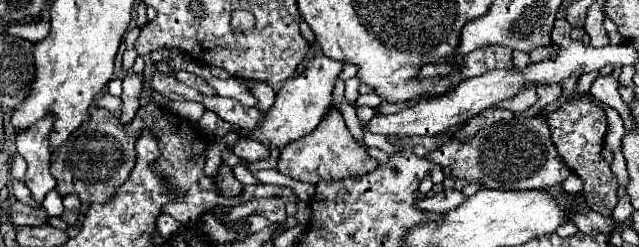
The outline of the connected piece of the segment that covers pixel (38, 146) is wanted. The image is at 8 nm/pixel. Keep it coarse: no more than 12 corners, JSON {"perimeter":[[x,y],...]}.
{"perimeter":[[53,118],[17,134],[27,162],[25,186],[41,204],[55,188],[49,174]]}

